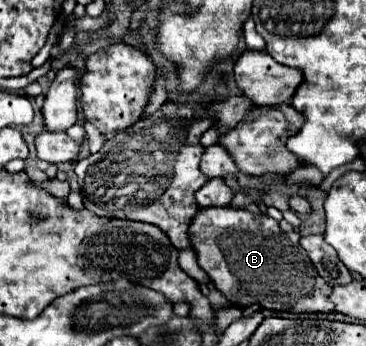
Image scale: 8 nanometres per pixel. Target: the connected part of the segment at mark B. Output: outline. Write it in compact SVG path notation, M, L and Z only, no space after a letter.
M209 206L201 208L195 218L189 224L189 238L191 246L197 254L199 266L207 272L207 276L213 280L215 288L225 294L225 298L239 306L257 304L261 308L277 310L277 312L291 312L291 314L303 314L303 312L333 312L333 302L329 300L331 286L319 276L311 260L307 258L307 252L299 244L299 234L295 230L283 230L279 228L279 222L271 220L269 216L255 216L247 210L237 210L229 206Z

